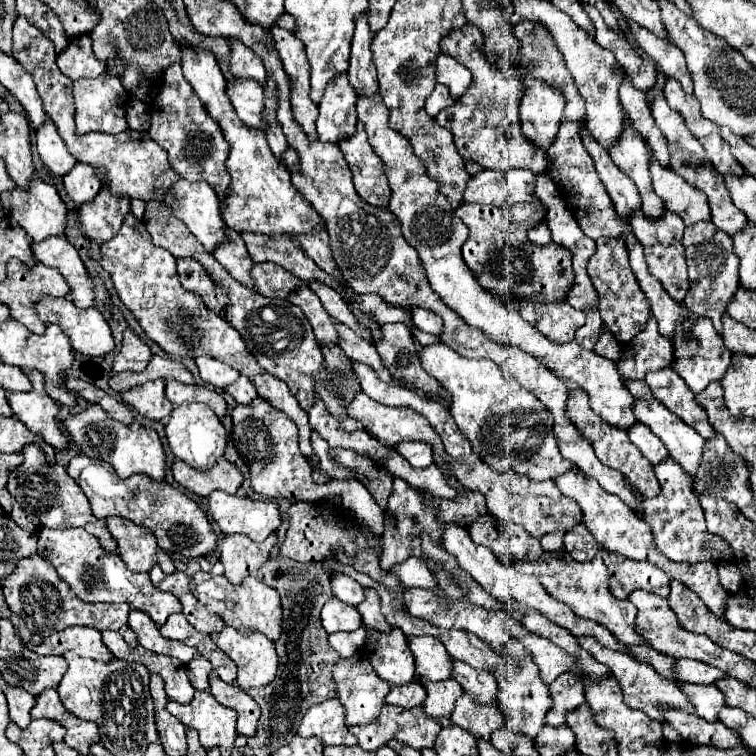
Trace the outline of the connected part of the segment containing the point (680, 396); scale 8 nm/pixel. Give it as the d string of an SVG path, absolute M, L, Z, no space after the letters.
M673 368L649 372L645 376L645 382L653 390L657 400L661 400L673 414L677 414L689 426L693 426L705 440L711 440L715 436L705 408L695 402L693 392L685 384L685 380L681 380L681 376L673 372Z

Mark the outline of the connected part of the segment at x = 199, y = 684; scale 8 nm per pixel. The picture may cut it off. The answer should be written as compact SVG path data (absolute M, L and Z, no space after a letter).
M199 656L197 660L189 662L187 664L187 676L189 676L189 682L193 684L195 690L209 690L209 682L207 682L207 676L211 672L211 662L205 660L203 656Z

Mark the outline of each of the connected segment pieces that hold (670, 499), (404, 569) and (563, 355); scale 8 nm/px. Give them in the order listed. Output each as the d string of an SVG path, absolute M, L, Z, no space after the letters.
M667 458L659 466L655 466L655 474L661 484L661 492L655 498L645 500L643 520L649 524L657 548L673 562L731 562L733 552L729 544L723 538L707 532L703 510L693 492L693 480L685 474L685 470L681 470L681 466L675 460Z
M409 558L405 564L395 566L391 572L399 576L403 588L419 586L419 588L431 588L431 590L437 590L437 584L435 584L433 574L431 574L429 568L425 566L425 562L419 560L419 558Z
M375 94L371 98L359 96L357 114L359 114L359 122L365 124L365 132L369 136L371 148L377 152L377 156L385 164L385 174L387 174L387 180L391 186L389 208L401 222L403 238L407 240L409 246L413 246L417 250L433 292L453 312L457 312L469 326L483 330L485 336L489 336L491 340L519 346L523 352L531 354L545 368L549 368L557 378L569 378L569 380L581 384L591 396L593 412L597 412L611 426L629 430L637 422L637 418L633 414L635 398L627 390L625 382L621 382L621 378L615 374L617 372L615 364L595 352L583 350L577 342L553 344L541 332L537 332L537 328L533 328L529 322L525 322L511 304L505 304L505 302L497 300L495 296L491 296L489 292L485 292L477 284L477 278L473 276L473 272L469 272L469 268L461 256L461 246L467 240L467 226L457 218L457 214L449 206L447 198L439 192L437 182L427 178L425 166L413 154L409 140L389 128L389 124L387 124L389 110L381 102L381 96L379 94Z

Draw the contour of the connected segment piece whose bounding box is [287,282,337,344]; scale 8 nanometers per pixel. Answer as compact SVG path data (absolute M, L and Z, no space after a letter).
M301 282L301 292L293 292L293 296L287 296L287 300L303 308L309 324L313 326L317 340L325 344L337 344L337 332L331 322L331 316L325 312L321 300L317 300L317 294L311 292L305 282Z

